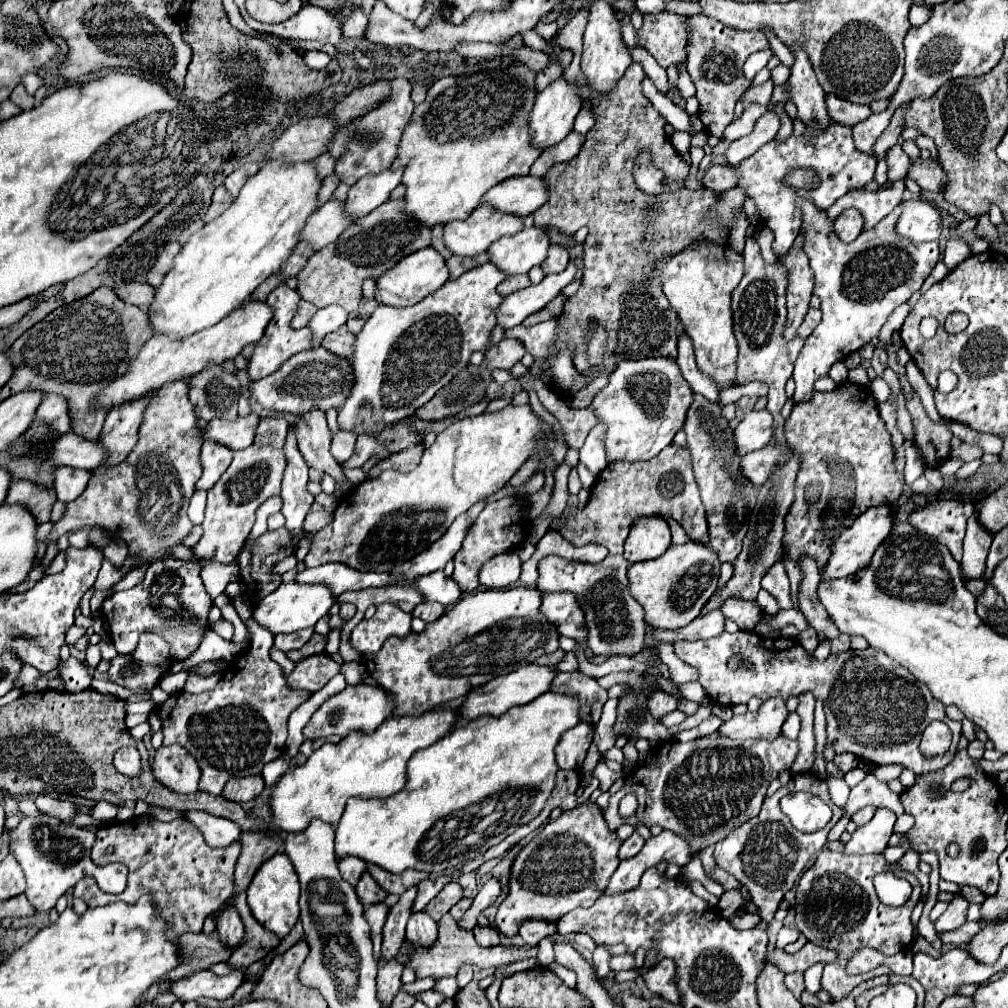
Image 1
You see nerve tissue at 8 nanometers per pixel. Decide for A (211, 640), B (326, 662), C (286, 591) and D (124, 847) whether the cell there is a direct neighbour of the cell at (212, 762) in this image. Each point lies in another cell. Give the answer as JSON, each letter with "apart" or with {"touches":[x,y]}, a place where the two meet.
{"A":{"touches":[247,648]},"B":{"touches":[294,689]},"C":{"touches":[263,626]},"D":"apart"}

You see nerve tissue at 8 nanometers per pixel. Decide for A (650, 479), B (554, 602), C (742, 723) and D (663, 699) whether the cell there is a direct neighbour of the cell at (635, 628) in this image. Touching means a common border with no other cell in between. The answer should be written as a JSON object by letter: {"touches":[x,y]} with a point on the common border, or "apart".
{"A":{"touches":[615,555]},"B":{"touches":[580,610]},"C":"apart","D":"apart"}

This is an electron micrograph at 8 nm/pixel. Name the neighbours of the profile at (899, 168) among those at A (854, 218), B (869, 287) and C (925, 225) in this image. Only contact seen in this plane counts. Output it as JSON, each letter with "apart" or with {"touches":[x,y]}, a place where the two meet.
{"A":"apart","B":"apart","C":"apart"}

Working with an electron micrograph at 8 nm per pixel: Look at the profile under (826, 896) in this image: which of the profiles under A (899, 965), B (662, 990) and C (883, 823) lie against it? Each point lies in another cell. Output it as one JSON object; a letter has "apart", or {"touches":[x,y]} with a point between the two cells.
{"A":{"touches":[898,951]},"B":"apart","C":{"touches":[862,853]}}

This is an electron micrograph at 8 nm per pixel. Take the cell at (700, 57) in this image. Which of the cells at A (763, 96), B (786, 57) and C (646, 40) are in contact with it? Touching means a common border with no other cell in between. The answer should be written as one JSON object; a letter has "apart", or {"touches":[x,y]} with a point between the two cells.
{"A":{"touches":[744,91]},"B":{"touches":[766,36]},"C":{"touches":[687,39]}}

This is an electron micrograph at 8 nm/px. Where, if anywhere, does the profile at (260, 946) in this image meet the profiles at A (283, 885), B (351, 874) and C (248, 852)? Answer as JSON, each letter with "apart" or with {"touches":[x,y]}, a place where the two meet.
{"A":{"touches":[259,922]},"B":"apart","C":{"touches":[237,894]}}

